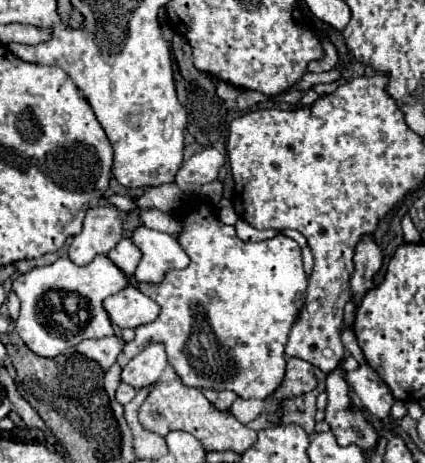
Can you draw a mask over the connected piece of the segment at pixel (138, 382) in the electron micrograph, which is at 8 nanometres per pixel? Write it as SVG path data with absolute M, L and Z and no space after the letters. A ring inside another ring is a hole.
M153 342L153 346L147 346L141 354L129 360L129 364L121 372L121 380L139 390L143 386L155 384L165 366L167 366L165 346Z

